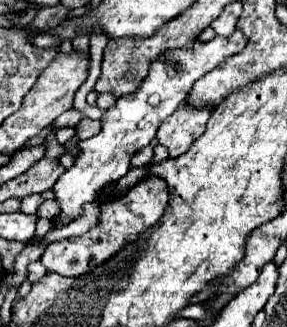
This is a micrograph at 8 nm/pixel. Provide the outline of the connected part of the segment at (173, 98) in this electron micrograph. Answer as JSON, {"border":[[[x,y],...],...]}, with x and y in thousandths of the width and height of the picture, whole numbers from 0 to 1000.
{"border":[[[819,89],[805,113],[742,113],[721,131],[679,131],[672,144],[631,144],[631,150],[596,150],[568,162],[554,180],[526,187],[519,229],[498,242],[498,260],[456,291],[415,297],[394,327],[380,327],[359,358],[359,394],[345,413],[275,431],[282,474],[254,498],[254,511],[226,517],[226,529],[199,547],[185,584],[192,609],[213,627],[213,657],[185,670],[185,694],[226,694],[240,688],[261,664],[282,657],[289,627],[317,621],[338,609],[345,584],[373,572],[380,560],[422,547],[449,517],[456,517],[456,480],[491,456],[526,437],[540,419],[554,382],[631,321],[645,315],[652,291],[666,284],[666,266],[686,242],[700,242],[714,223],[749,211],[777,180],[847,156],[861,138],[861,113]]]}

